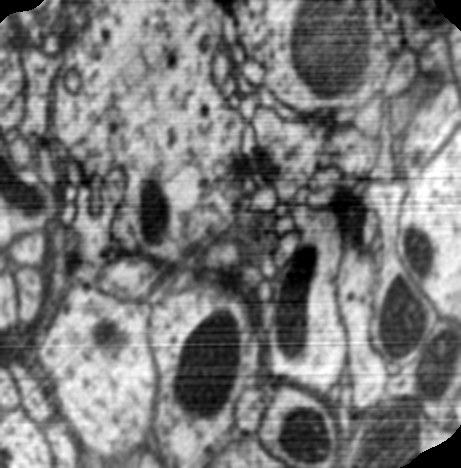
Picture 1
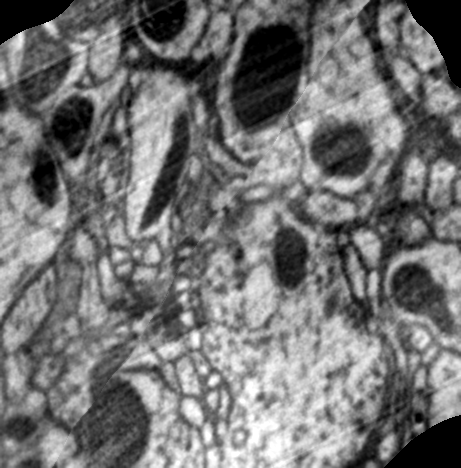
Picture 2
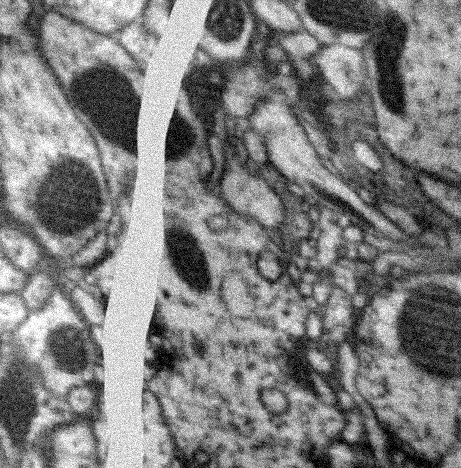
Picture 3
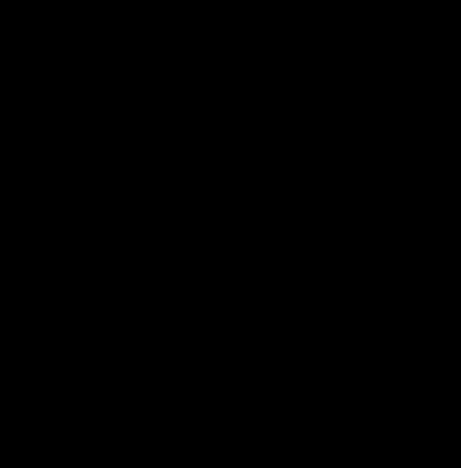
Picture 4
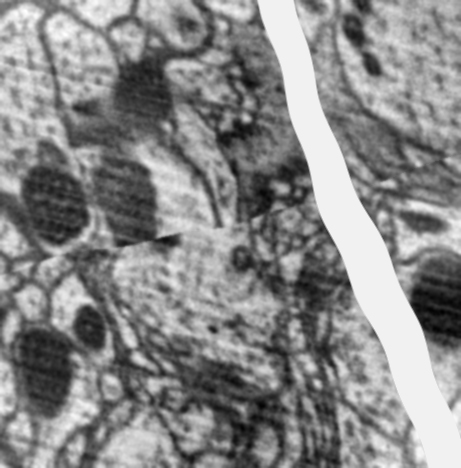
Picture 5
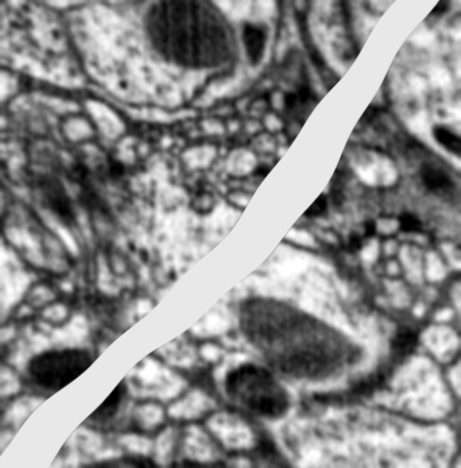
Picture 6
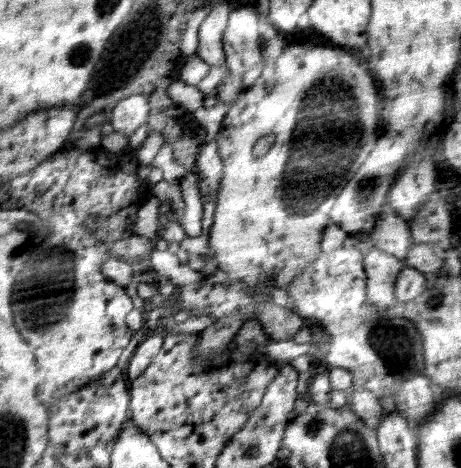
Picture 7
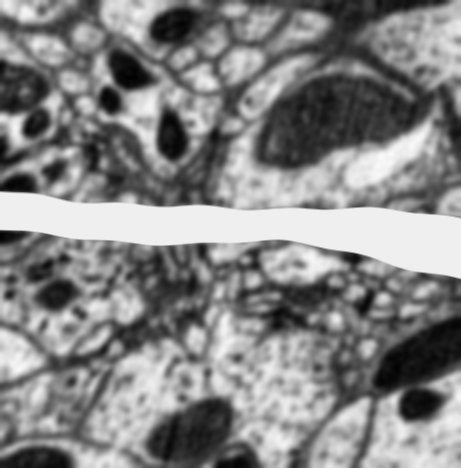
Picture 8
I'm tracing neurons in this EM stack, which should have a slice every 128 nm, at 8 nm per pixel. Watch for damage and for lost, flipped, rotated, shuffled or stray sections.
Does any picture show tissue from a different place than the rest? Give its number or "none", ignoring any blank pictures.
none

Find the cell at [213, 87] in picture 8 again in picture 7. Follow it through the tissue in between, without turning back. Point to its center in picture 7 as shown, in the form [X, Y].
[381, 270]

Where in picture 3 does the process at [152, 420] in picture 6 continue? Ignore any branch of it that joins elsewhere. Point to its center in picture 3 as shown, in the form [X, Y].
[2, 314]

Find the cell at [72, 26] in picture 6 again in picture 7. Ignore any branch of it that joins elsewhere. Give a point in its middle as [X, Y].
[73, 318]

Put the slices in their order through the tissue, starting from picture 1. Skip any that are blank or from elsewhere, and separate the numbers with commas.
1, 2, 3, 5, 6, 7, 8

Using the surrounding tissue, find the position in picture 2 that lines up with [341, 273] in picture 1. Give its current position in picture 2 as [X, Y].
[130, 175]

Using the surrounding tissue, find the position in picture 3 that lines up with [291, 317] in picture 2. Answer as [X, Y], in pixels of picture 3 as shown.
[218, 331]

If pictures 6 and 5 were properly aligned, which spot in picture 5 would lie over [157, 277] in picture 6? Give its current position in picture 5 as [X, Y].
[158, 286]

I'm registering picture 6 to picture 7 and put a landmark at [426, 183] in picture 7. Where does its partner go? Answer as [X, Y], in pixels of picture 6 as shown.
[253, 445]

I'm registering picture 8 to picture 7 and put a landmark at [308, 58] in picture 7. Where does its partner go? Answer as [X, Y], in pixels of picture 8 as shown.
[423, 133]

